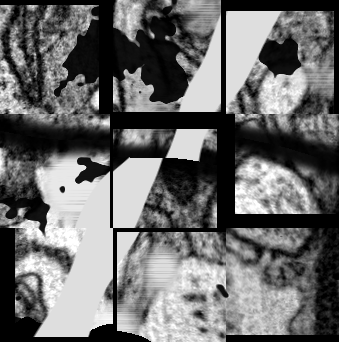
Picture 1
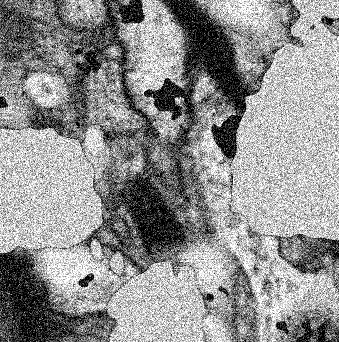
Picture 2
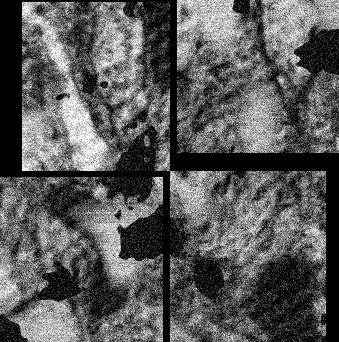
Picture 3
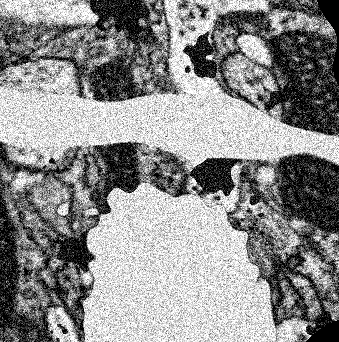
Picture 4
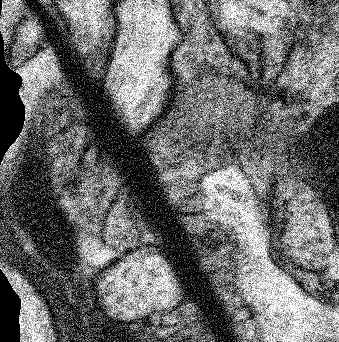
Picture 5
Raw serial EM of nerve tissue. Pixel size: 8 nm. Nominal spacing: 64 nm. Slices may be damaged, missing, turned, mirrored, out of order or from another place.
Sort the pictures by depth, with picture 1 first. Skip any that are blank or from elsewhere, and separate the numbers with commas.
1, 2, 4, 5, 3

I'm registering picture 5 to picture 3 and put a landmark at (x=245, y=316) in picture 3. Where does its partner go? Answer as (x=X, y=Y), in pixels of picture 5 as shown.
(x=307, y=157)

